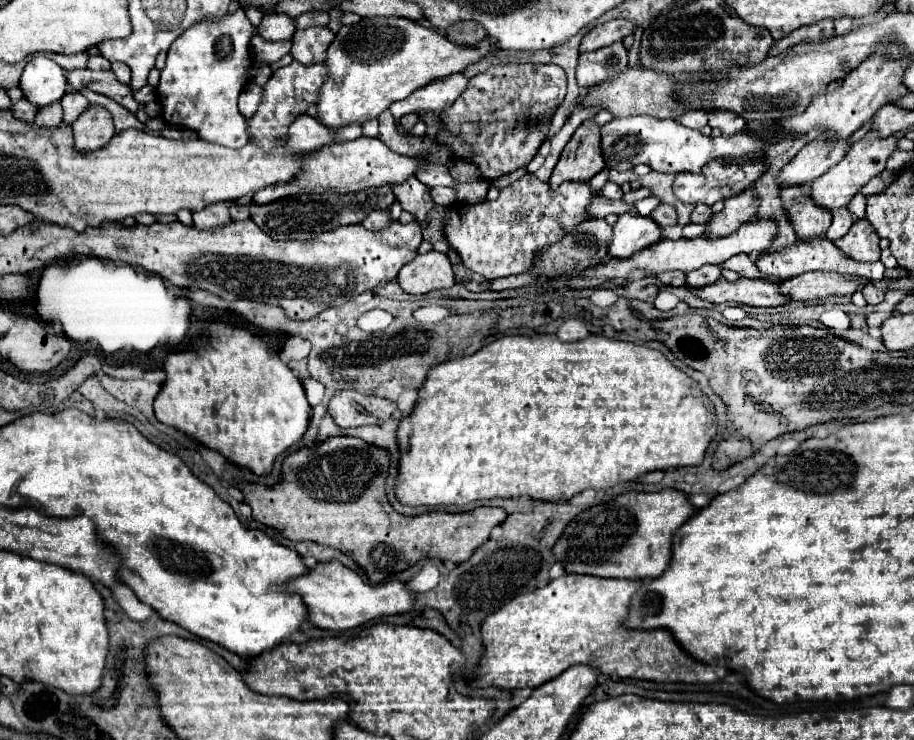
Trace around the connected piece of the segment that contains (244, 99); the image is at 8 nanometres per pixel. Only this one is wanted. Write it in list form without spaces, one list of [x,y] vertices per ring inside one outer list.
[[[247,84],[239,96],[239,112],[245,114],[247,118],[251,118],[261,102],[261,92],[263,92],[263,88],[259,84]]]

